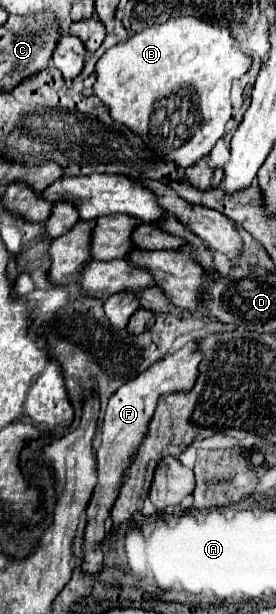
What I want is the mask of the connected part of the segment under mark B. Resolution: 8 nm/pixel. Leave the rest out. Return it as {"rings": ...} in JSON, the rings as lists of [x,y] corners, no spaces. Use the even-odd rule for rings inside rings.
{"rings":[[[179,16],[145,28],[109,48],[95,66],[97,82],[93,90],[99,100],[109,106],[115,120],[131,126],[143,140],[151,140],[151,146],[159,146],[167,160],[173,160],[177,168],[185,170],[209,154],[215,142],[225,134],[225,126],[231,120],[233,80],[241,78],[249,68],[251,58],[235,48],[229,28],[195,16]]]}

